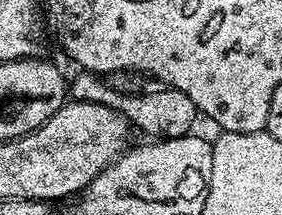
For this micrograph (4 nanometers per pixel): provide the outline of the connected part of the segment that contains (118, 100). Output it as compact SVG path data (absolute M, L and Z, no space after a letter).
M78 71L77 75L72 75L69 82L68 95L72 101L103 104L113 111L119 111L130 125L149 134L153 138L181 138L190 133L194 127L195 120L198 119L198 112L193 105L191 98L179 92L178 89L169 87L156 88L153 92L143 94L133 94L134 92L124 92L116 89L106 79L92 71Z

